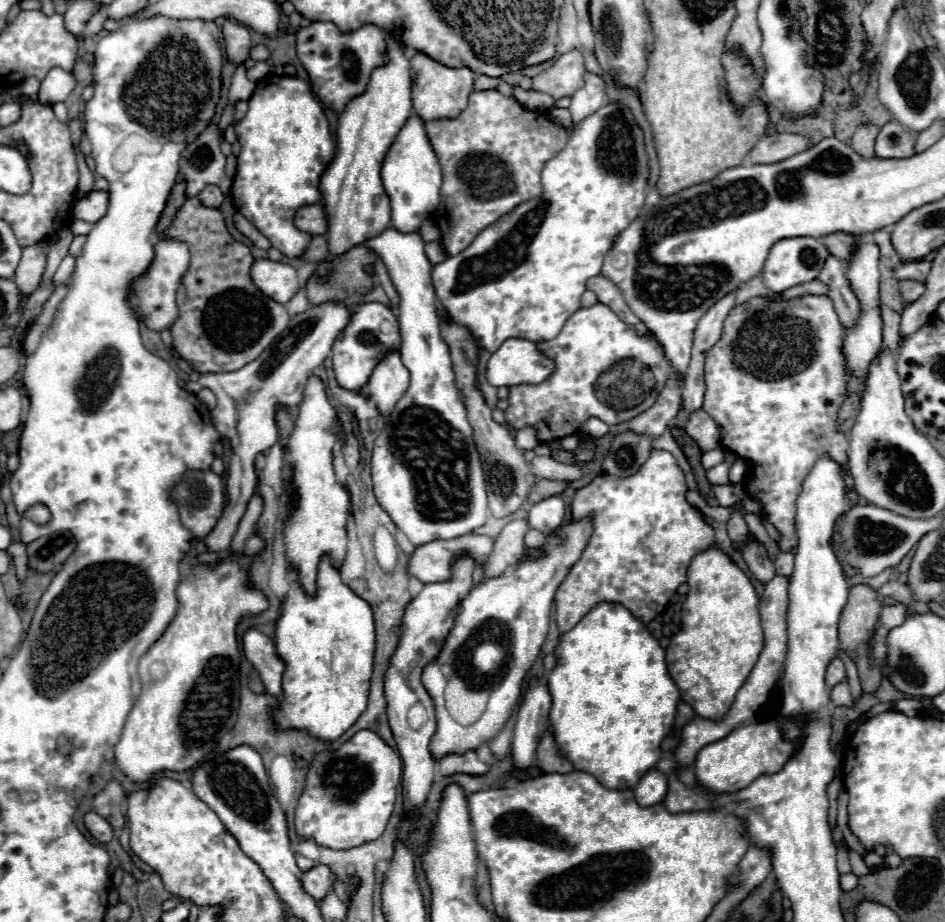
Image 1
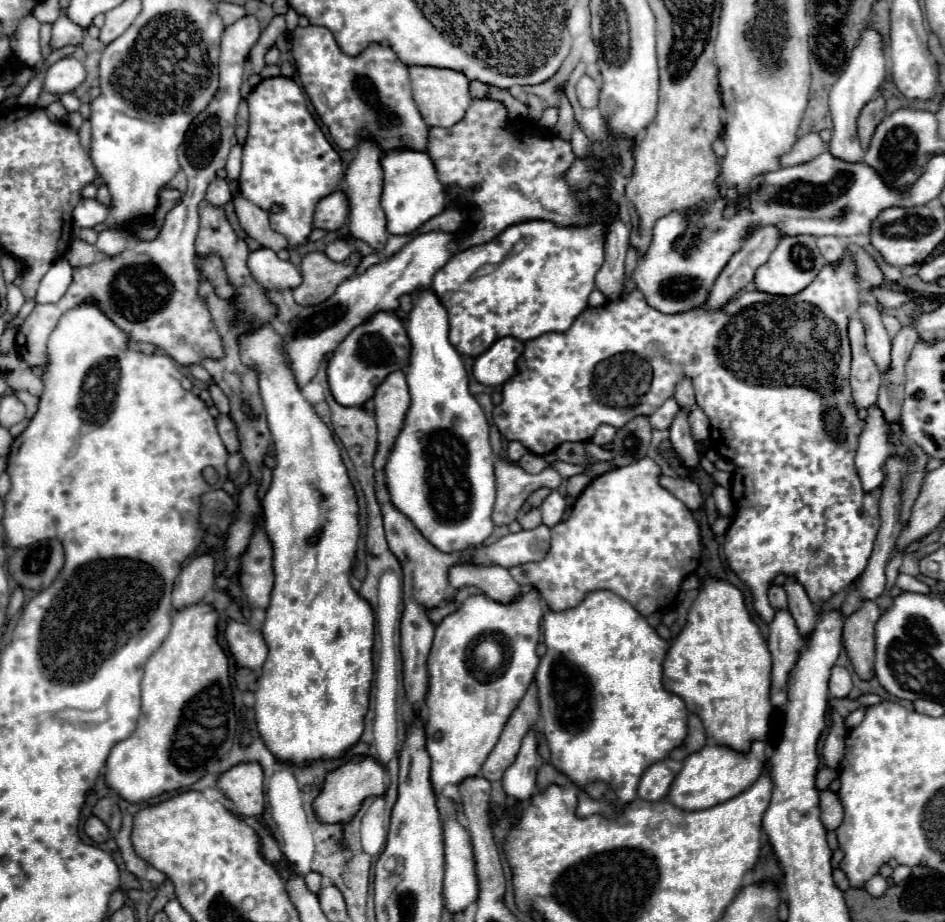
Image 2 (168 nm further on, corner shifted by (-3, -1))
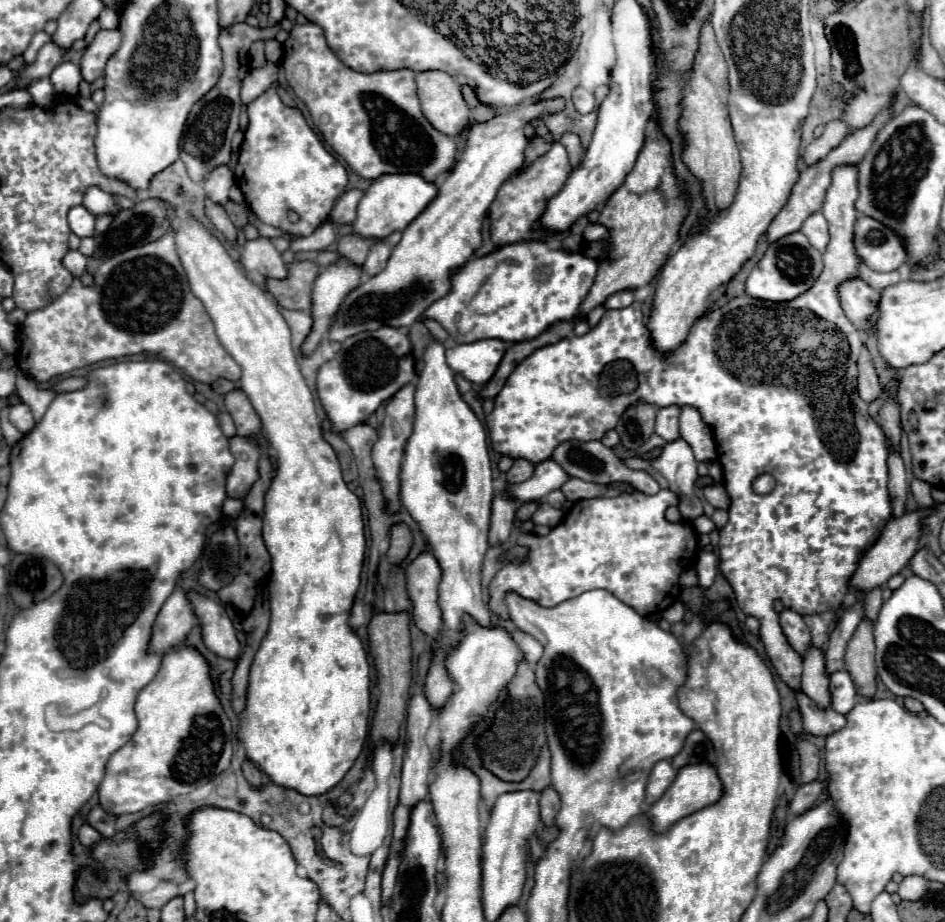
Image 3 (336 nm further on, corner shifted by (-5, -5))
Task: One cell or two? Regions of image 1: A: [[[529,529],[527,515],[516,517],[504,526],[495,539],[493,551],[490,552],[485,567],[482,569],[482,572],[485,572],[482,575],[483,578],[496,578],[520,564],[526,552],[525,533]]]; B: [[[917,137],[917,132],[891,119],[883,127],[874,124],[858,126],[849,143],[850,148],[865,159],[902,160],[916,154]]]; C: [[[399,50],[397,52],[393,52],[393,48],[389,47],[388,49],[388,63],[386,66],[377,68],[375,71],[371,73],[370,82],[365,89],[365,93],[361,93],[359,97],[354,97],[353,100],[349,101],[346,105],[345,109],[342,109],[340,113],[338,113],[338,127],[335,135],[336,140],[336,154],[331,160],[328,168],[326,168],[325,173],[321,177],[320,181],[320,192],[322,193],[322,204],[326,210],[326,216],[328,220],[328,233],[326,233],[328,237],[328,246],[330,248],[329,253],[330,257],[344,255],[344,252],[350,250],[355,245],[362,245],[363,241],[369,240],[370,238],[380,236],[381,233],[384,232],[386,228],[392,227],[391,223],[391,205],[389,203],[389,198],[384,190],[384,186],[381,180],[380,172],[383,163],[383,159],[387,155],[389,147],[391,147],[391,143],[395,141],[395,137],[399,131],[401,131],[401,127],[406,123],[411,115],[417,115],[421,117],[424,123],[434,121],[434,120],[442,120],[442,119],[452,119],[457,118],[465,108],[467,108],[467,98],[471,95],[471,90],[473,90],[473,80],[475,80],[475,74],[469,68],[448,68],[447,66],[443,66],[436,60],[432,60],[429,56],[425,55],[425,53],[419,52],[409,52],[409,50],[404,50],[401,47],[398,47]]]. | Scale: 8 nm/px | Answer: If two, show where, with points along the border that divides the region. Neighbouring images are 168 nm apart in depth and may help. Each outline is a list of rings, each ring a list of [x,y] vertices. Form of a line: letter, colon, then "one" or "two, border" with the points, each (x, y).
A: one
B: two, border (880, 127), (873, 144), (875, 156)
C: two, border (410, 54), (408, 64), (411, 85), (411, 111), (413, 113)

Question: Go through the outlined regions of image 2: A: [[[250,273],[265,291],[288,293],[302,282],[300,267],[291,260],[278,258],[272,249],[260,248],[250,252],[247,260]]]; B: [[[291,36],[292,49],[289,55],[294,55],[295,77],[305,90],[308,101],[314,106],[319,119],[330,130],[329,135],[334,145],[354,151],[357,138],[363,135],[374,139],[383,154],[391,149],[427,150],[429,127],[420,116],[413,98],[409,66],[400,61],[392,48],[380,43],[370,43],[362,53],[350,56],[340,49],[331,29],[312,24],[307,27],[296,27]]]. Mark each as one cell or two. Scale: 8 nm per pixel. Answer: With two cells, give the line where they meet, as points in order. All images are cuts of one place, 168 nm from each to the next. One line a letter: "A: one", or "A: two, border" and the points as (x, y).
A: one
B: one

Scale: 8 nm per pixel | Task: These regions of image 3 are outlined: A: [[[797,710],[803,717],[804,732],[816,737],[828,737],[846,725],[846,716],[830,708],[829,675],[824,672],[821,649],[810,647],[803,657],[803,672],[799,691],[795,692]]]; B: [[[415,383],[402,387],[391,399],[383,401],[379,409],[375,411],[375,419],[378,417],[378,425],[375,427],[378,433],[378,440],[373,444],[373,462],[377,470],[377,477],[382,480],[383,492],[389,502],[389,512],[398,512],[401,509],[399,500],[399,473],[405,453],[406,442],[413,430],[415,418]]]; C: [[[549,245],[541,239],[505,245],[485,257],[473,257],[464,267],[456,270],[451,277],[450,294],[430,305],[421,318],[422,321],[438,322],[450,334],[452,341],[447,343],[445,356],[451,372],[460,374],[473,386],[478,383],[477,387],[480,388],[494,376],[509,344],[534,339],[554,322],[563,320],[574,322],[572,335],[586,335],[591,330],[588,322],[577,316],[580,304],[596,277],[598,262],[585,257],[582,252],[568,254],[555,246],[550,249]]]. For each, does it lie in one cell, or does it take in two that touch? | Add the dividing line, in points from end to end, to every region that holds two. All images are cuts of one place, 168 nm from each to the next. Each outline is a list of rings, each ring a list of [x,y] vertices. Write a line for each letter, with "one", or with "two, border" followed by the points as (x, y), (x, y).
A: two, border (799, 690), (819, 706), (827, 706), (829, 708)
B: one
C: two, border (452, 341), (469, 342), (482, 338), (499, 338), (507, 345)

